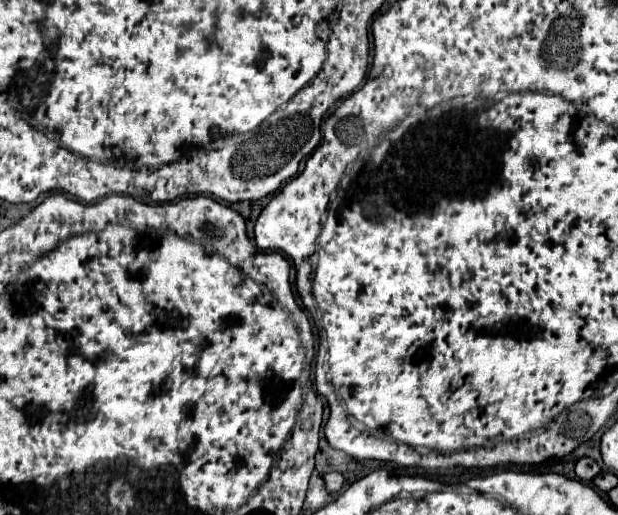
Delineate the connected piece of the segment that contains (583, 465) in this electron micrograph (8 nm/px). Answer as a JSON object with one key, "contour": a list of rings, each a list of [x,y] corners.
{"contour":[[[589,457],[579,459],[577,465],[575,465],[575,475],[581,481],[591,481],[599,471],[601,471],[601,467],[593,459],[589,459]]]}

